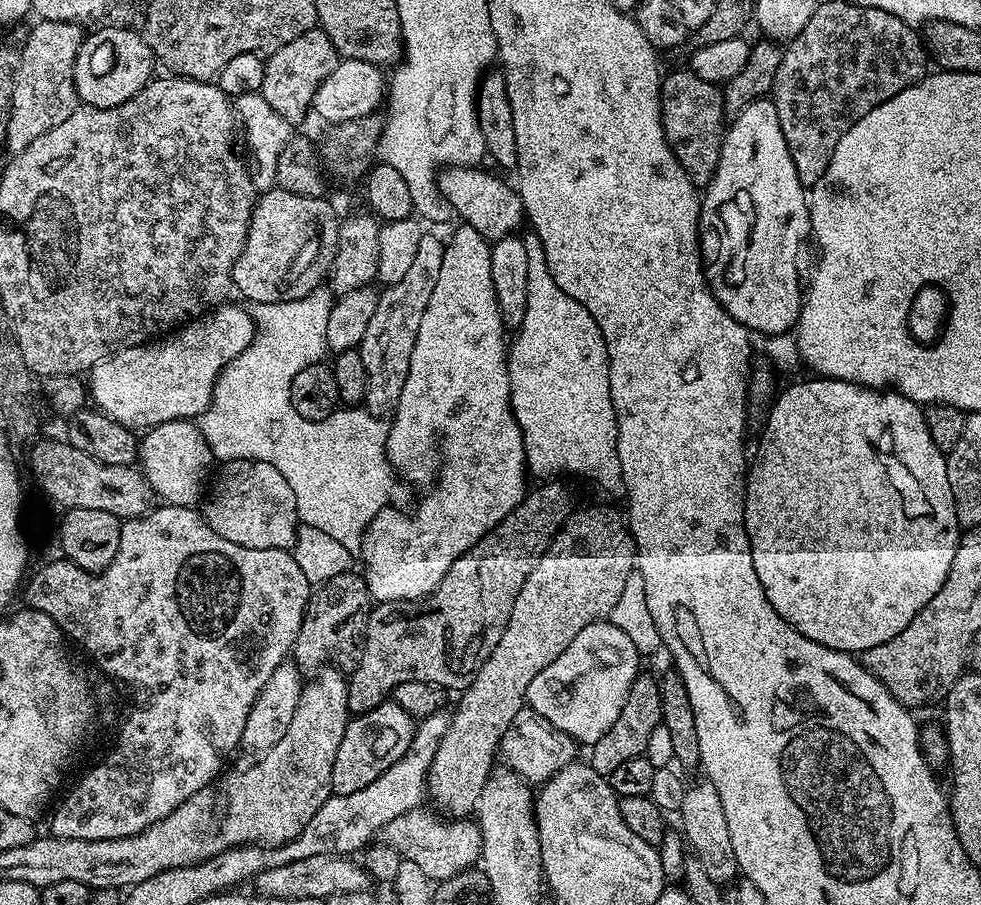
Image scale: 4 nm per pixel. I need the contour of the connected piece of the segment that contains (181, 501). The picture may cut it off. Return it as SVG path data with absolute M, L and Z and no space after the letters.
M193 421L160 423L141 437L139 446L138 466L159 499L164 498L163 501L171 507L193 507L203 497L214 457L205 436Z

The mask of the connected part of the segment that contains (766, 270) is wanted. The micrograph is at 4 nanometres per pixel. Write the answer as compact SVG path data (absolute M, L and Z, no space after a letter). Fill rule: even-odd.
M775 99L750 102L746 110L738 113L727 125L724 141L720 144L716 173L702 192L700 254L708 289L716 301L753 333L764 332L765 337L783 336L791 333L799 321L802 303L800 268L796 264L780 264L798 259L804 239L809 239L812 219L808 213L808 202L806 185L798 178L794 158L790 158L786 138L782 138ZM782 272L790 274L780 280Z

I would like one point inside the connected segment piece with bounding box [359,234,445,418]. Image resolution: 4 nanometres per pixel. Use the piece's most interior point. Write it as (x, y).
(389, 340)

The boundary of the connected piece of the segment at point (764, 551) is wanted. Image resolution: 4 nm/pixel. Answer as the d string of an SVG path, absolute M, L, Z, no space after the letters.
M812 378L816 380L800 380L797 384L792 384L776 401L772 404L772 409L768 412L768 417L764 420L764 429L760 432L760 441L756 444L756 457L751 457L750 467L746 472L744 482L744 529L750 542L750 554L754 558L754 570L758 570L758 582L762 582L762 590L766 590L766 598L774 610L778 610L780 617L798 634L806 634L814 642L826 646L830 650L838 650L849 654L863 654L870 650L870 646L882 646L882 642L890 642L890 638L895 638L914 622L914 614L922 610L938 594L938 590L944 588L946 574L950 574L950 565L954 563L954 550L958 550L958 542L962 535L962 526L956 517L956 507L954 506L954 494L950 490L950 478L948 477L948 462L945 453L934 446L934 438L930 438L930 430L926 430L926 418L924 417L924 408L915 404L910 398L906 398L900 392L895 390L881 390L879 388L866 388L862 384L851 384L845 380L830 380L827 378Z

